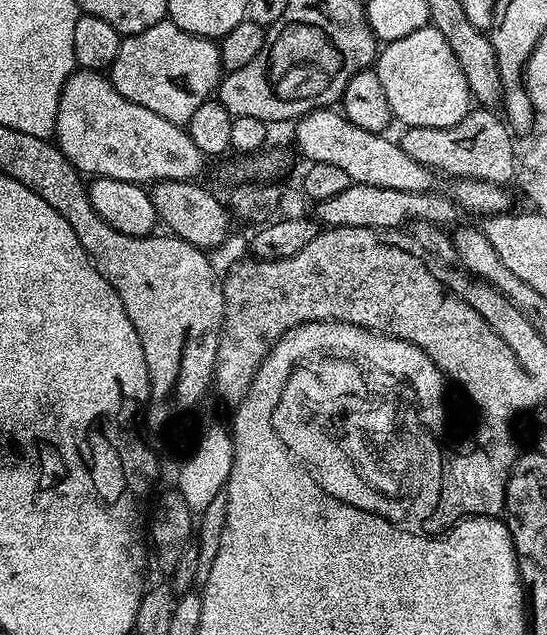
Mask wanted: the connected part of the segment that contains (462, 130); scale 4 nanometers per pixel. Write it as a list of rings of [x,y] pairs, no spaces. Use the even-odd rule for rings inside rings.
[[[471,109],[465,114],[463,121],[450,127],[405,127],[402,132],[402,135],[399,136],[399,142],[403,153],[407,153],[407,157],[419,161],[419,165],[429,168],[434,173],[442,171],[445,175],[453,175],[454,180],[478,179],[479,181],[505,185],[508,184],[508,179],[510,182],[514,178],[519,166],[518,152],[513,152],[512,137],[514,138],[514,136],[504,118],[493,109]]]

